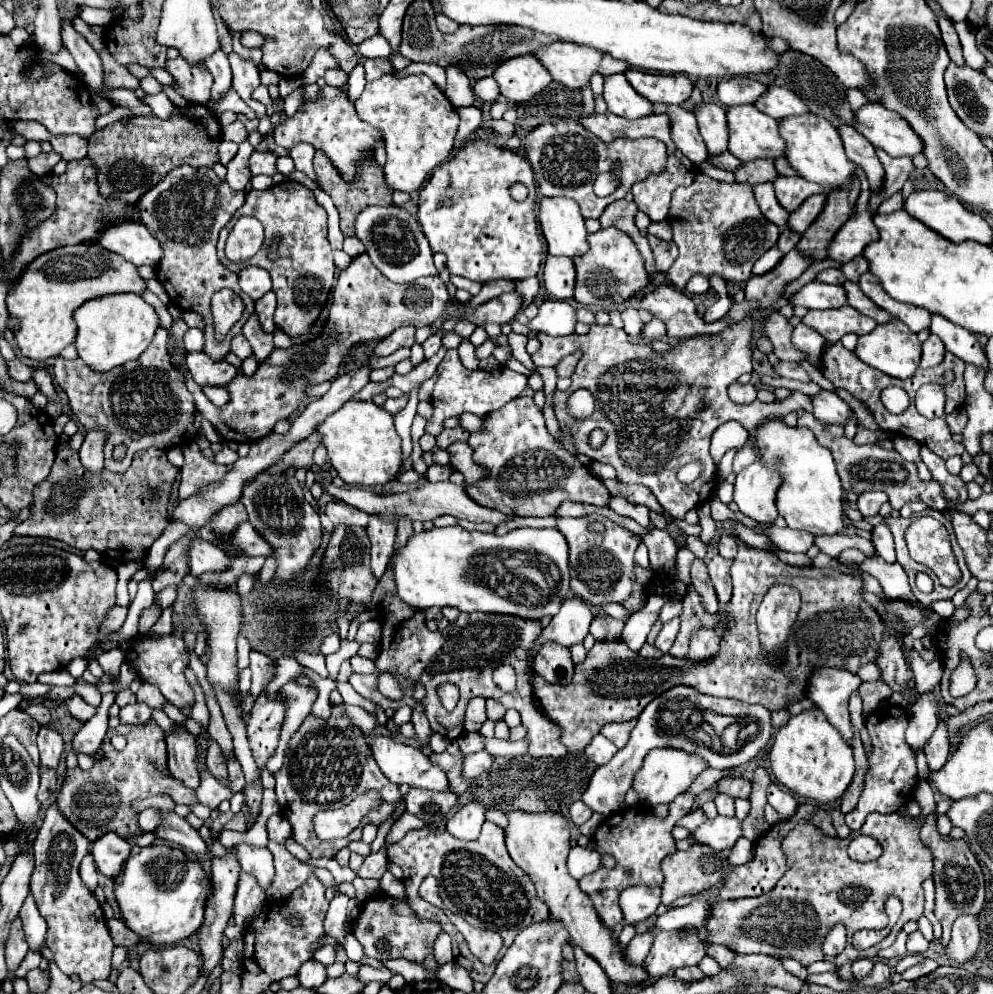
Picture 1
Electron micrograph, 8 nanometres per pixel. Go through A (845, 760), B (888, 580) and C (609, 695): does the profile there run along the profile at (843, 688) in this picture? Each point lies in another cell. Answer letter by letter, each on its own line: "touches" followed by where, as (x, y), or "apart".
A: touches (833, 726)
B: apart
C: touches (828, 666)

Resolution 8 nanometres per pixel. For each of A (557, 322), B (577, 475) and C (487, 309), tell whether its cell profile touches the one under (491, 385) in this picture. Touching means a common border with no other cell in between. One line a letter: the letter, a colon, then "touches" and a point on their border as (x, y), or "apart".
A: apart
B: touches (502, 406)
C: apart

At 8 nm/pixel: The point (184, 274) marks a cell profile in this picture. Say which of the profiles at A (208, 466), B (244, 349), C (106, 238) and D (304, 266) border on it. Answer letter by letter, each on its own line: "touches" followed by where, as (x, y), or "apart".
A: apart
B: touches (231, 340)
C: touches (156, 239)
D: touches (220, 232)

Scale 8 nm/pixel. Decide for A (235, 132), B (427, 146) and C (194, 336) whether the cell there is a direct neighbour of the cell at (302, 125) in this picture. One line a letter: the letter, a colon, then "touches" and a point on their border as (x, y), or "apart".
A: apart
B: touches (367, 121)
C: apart

